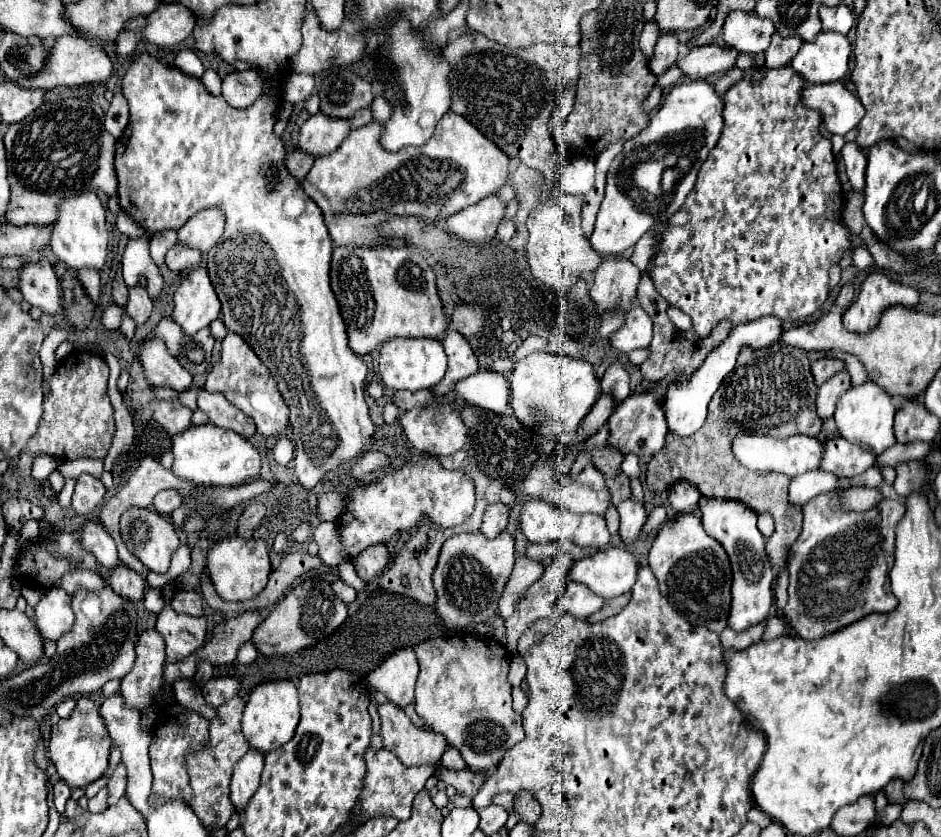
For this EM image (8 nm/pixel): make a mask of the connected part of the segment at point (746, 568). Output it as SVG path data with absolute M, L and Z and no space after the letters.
M706 496L700 498L700 512L702 512L704 530L724 546L732 564L734 582L732 582L732 610L730 610L728 626L734 632L744 632L750 626L760 624L768 616L770 606L774 604L772 582L776 574L764 550L766 538L760 534L756 526L758 514L746 508L746 504L738 500L714 500Z

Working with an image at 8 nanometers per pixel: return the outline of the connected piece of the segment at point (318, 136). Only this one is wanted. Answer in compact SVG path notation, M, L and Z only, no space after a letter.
M314 114L300 128L298 150L306 150L310 152L310 156L318 158L334 152L348 134L350 134L348 120Z

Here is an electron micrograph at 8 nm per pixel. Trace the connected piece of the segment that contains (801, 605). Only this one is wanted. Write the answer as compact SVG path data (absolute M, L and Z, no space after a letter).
M836 492L816 496L804 508L804 528L798 540L792 544L788 560L788 604L784 616L792 630L806 640L828 636L872 612L890 612L898 600L890 590L888 572L894 562L894 532L896 524L904 516L906 506L898 500L882 500L878 506L866 512L848 512L842 508L842 500Z

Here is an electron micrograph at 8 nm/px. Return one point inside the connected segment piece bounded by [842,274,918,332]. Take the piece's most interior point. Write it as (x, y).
(877, 293)

